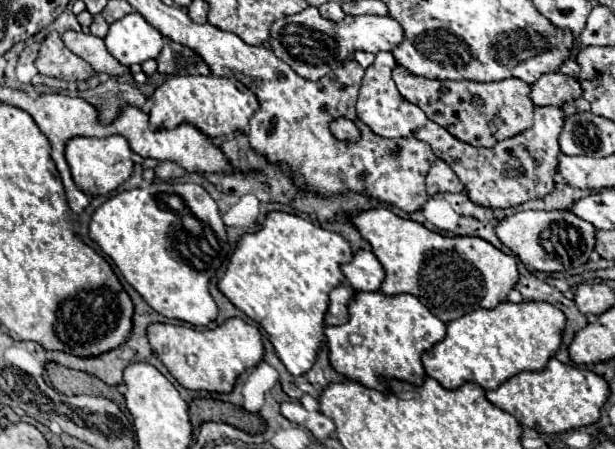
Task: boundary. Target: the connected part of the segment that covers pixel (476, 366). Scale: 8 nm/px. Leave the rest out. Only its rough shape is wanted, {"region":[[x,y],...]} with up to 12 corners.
{"region":[[498,303],[448,323],[422,355],[446,389],[540,371],[564,313]]}

